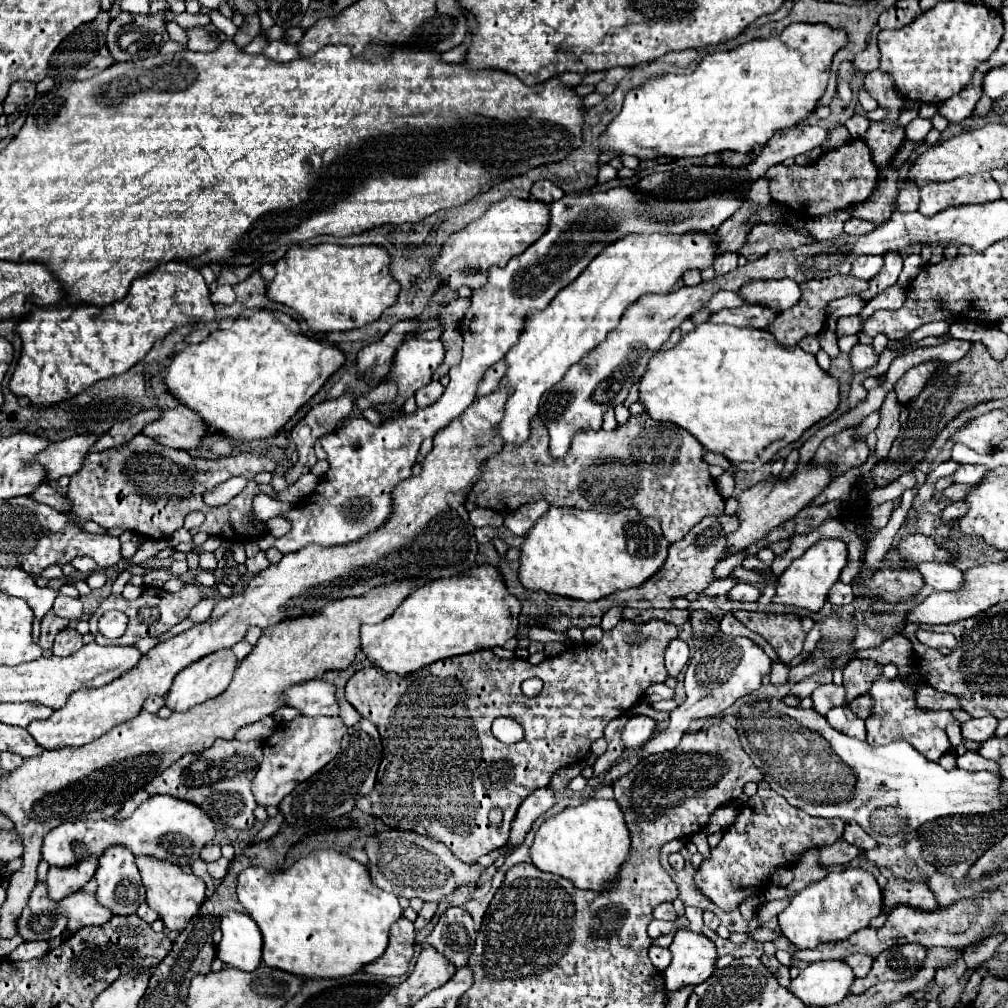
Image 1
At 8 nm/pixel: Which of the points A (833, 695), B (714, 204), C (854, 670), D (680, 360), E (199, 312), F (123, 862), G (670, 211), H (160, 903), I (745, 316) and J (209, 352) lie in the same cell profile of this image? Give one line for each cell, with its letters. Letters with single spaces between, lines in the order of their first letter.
A
B G
C
D
E
F
H
I
J

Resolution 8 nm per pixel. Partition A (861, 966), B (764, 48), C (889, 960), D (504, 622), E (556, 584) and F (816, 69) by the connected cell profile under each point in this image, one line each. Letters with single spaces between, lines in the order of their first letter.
A
B F
C
D
E

